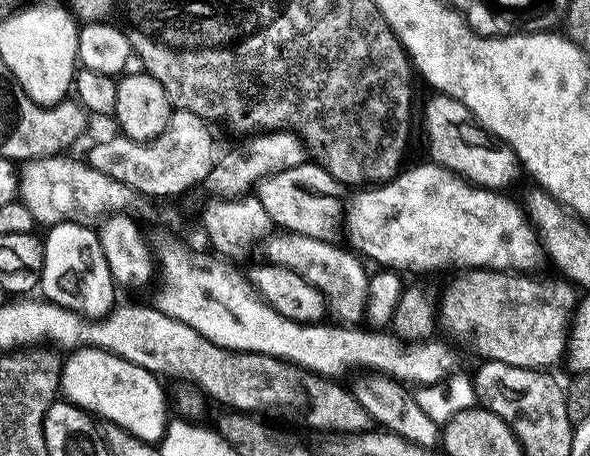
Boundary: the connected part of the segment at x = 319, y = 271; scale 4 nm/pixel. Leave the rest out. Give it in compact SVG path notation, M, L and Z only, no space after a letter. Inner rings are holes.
M282 230L277 234L279 236L271 235L271 240L266 244L266 252L270 255L267 256L269 263L292 270L306 282L312 282L327 300L329 311L333 315L335 312L342 319L339 321L356 322L365 315L371 273L366 272L367 265L349 247L341 248L338 242L317 240L289 230Z

